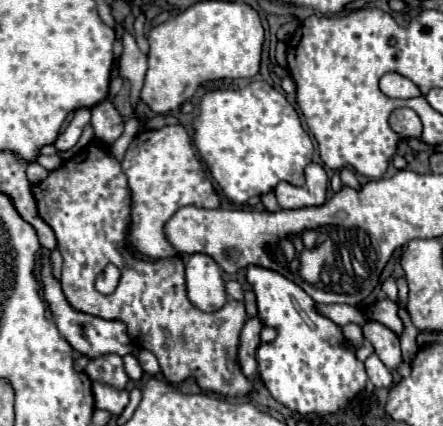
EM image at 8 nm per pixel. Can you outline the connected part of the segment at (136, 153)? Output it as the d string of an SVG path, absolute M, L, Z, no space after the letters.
M182 125L162 127L158 131L142 131L130 143L124 159L122 169L128 177L130 193L132 193L132 215L130 215L130 235L128 247L154 257L176 257L180 255L170 241L166 239L164 225L168 219L186 205L194 207L220 207L220 199L214 191L212 181L208 181L202 163L198 161L190 135Z

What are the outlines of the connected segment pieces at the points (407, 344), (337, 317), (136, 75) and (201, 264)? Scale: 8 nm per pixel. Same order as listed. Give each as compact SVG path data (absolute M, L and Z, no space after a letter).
M400 309L398 315L404 321L404 333L400 337L400 347L402 357L406 363L410 363L414 359L414 355L418 353L418 345L416 345L416 328L414 327L410 315L406 309Z
M316 303L314 307L320 315L328 317L330 321L334 321L340 327L348 325L348 323L356 323L356 325L362 327L366 323L364 313L356 307L350 307L350 305L322 305L322 303Z
M126 31L124 39L122 39L122 45L124 45L124 51L122 51L122 57L120 57L120 77L122 79L128 79L132 83L132 103L136 107L136 101L140 97L140 89L142 89L142 83L144 83L144 75L146 75L146 55L140 53L134 37L130 37L130 33Z
M204 253L190 255L186 263L186 289L188 299L200 311L212 313L226 303L222 271L218 263Z

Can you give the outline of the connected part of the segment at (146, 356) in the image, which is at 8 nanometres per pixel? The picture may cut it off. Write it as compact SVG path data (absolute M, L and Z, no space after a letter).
M140 349L136 357L138 357L142 369L144 369L148 375L158 375L158 373L160 373L160 365L158 365L156 357L154 357L148 349Z

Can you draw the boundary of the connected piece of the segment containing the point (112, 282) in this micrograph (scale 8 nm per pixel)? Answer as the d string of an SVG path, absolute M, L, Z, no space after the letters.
M108 265L104 271L102 271L102 277L96 279L96 289L104 295L112 293L118 285L118 279L120 279L120 271L114 267L114 265Z

